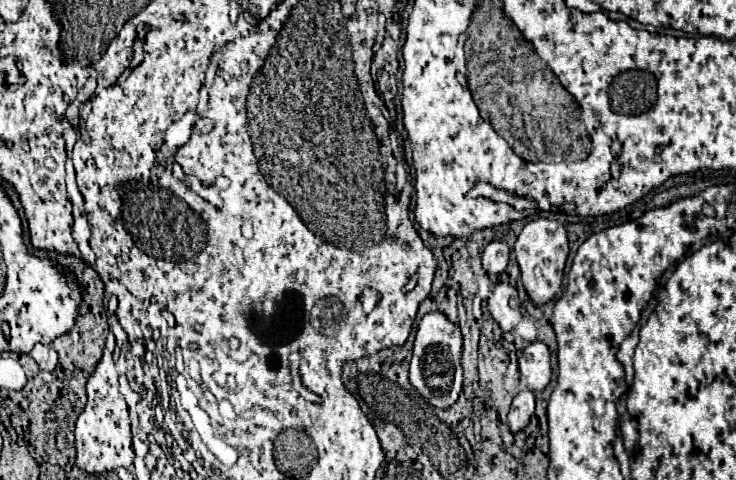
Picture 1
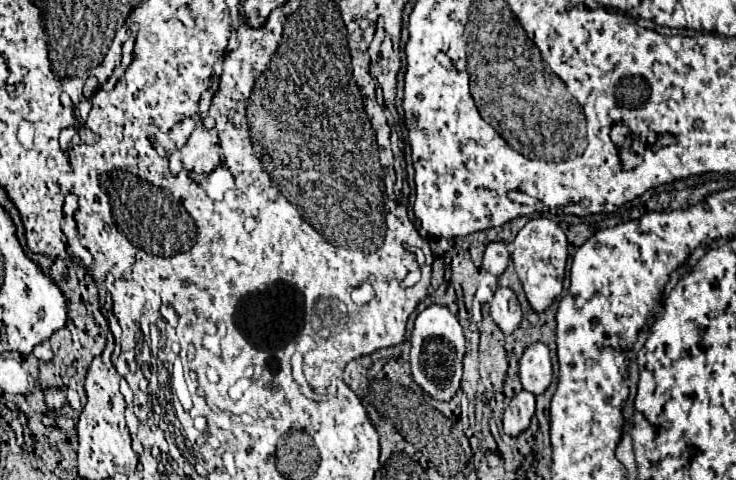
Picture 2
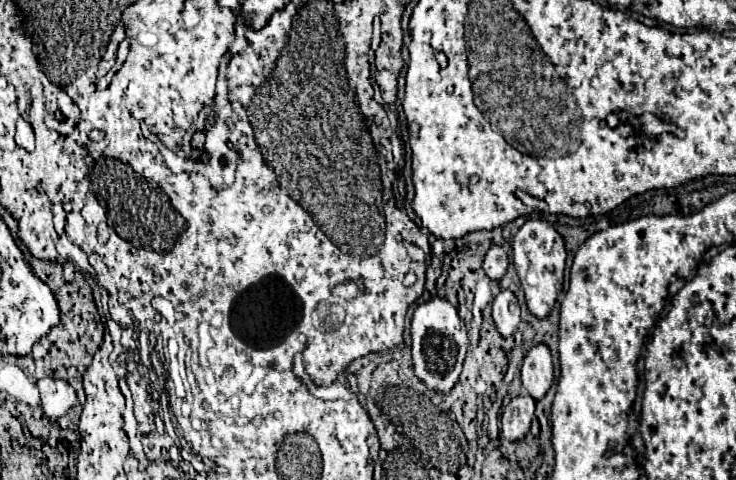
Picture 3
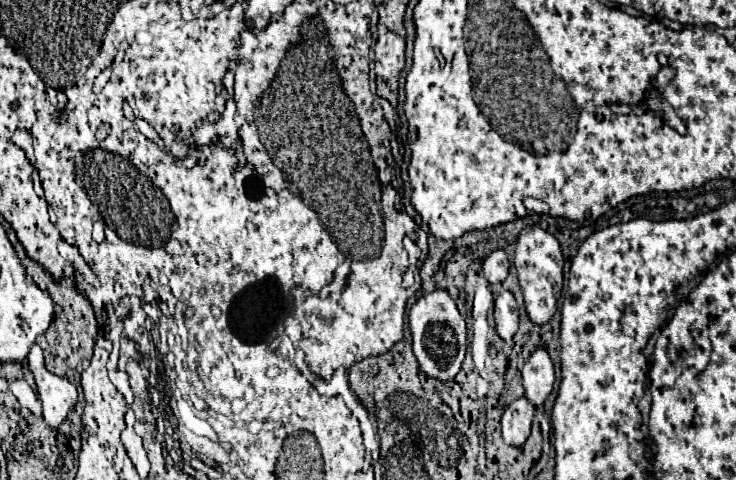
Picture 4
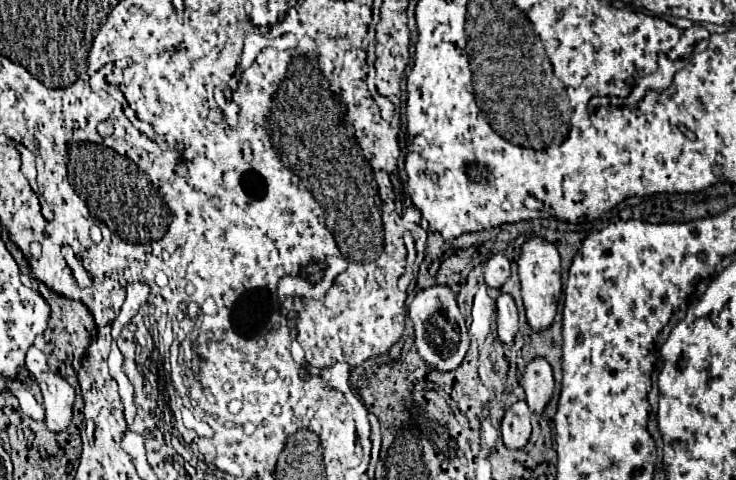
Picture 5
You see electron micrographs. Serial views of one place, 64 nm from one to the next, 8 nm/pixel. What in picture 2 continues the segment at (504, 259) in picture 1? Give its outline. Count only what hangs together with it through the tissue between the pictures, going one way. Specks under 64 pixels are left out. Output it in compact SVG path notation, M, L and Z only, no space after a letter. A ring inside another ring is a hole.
M490 242L484 250L484 262L482 268L494 276L500 276L510 260L510 252L504 242Z

